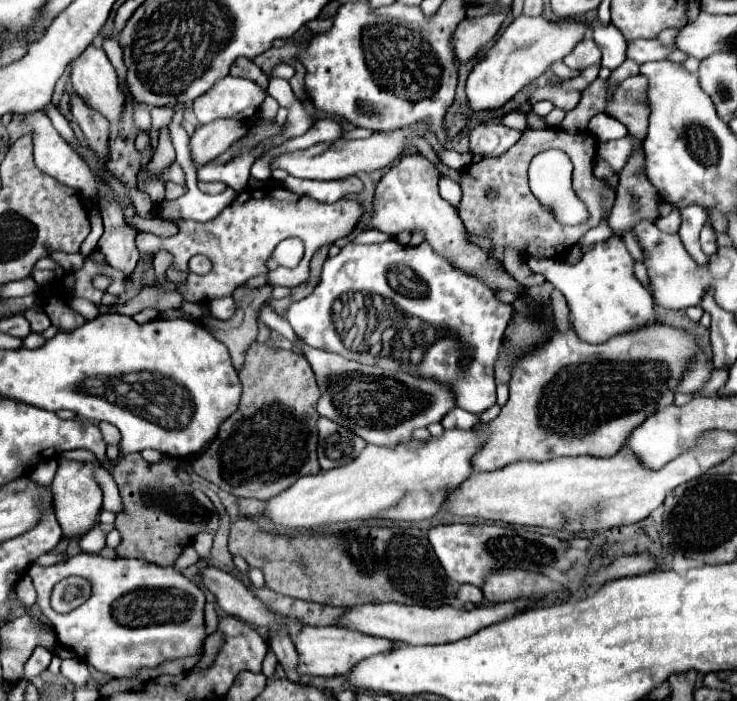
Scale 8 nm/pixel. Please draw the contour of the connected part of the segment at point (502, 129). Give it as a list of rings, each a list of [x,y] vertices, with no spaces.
[[[483,123],[471,131],[469,149],[481,157],[497,157],[503,155],[511,145],[515,145],[521,137],[521,131],[509,129],[501,123]]]

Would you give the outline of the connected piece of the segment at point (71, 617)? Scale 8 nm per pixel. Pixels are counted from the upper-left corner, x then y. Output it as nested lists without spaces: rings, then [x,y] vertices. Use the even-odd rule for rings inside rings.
[[[79,553],[75,557],[67,557],[65,561],[53,565],[53,567],[41,567],[39,563],[31,563],[27,567],[27,575],[31,577],[35,589],[37,589],[37,605],[41,613],[49,619],[57,643],[61,647],[69,649],[73,655],[79,655],[81,661],[87,665],[95,667],[97,671],[109,675],[111,679],[123,679],[123,677],[133,677],[141,669],[155,669],[163,665],[165,661],[181,659],[181,657],[191,657],[191,655],[201,655],[203,653],[203,643],[207,639],[205,631],[205,593],[203,589],[189,581],[185,575],[175,571],[173,567],[159,567],[151,565],[143,559],[105,559],[101,555],[87,555]],[[67,575],[81,575],[91,581],[93,585],[93,595],[89,601],[85,601],[81,607],[75,611],[61,615],[51,609],[49,605],[49,595],[55,583],[65,579]]]

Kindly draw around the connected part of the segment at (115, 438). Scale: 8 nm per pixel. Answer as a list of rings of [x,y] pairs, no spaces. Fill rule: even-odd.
[[[99,423],[99,429],[101,429],[101,433],[103,433],[103,439],[107,441],[107,443],[113,443],[113,445],[119,445],[119,431],[115,429],[115,427],[111,427],[109,423]]]

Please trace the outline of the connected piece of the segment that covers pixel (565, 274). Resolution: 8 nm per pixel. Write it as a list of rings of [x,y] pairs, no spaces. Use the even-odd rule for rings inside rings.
[[[611,237],[609,241],[597,243],[595,249],[585,253],[577,265],[567,265],[555,259],[531,259],[527,265],[535,273],[545,275],[545,279],[565,295],[573,315],[575,331],[587,343],[603,343],[609,337],[627,333],[631,329],[637,329],[639,325],[655,321],[653,297],[637,281],[633,273],[633,257],[629,255],[623,239],[619,237]]]

